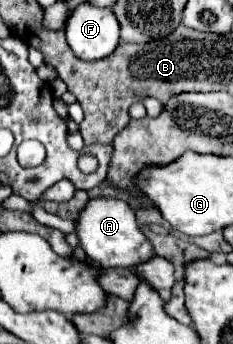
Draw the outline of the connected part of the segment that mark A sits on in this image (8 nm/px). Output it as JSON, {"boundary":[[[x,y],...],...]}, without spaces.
{"boundary":[[[89,198],[75,218],[75,234],[87,258],[105,268],[133,268],[155,254],[135,222],[133,208],[119,198]]]}

